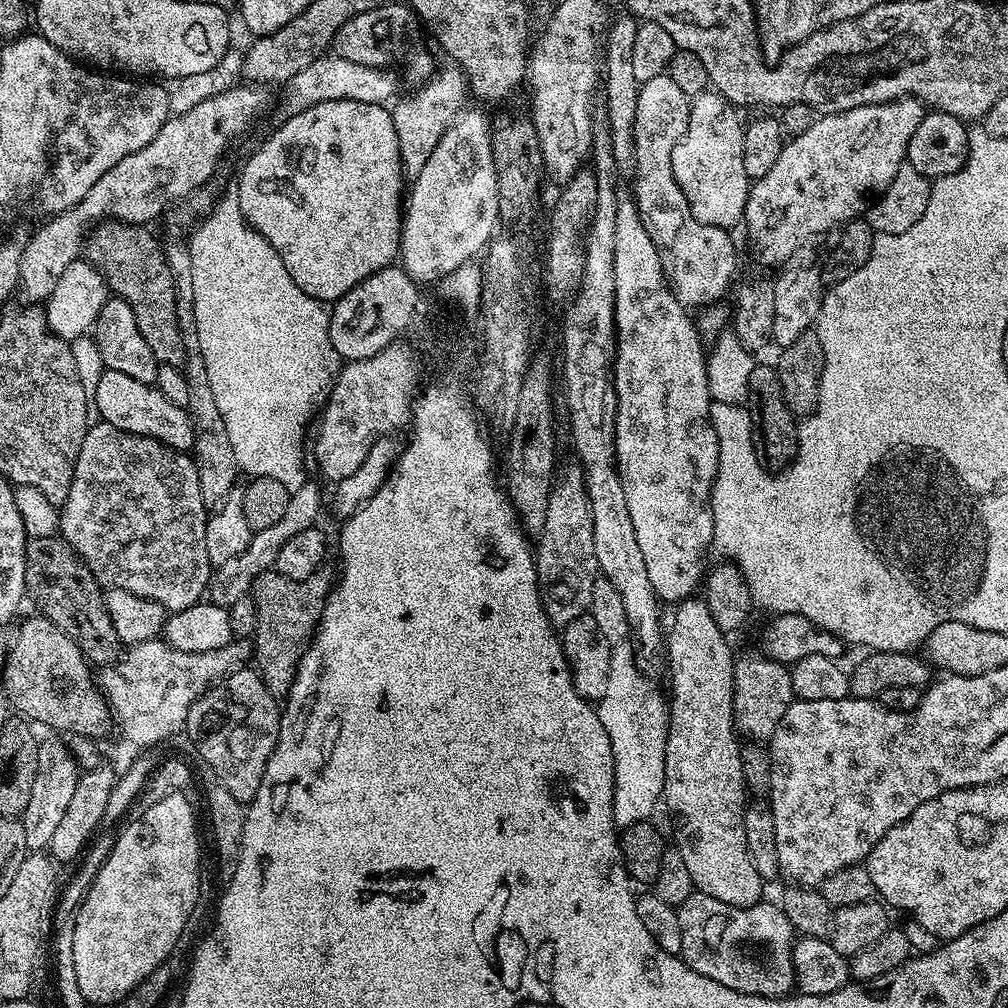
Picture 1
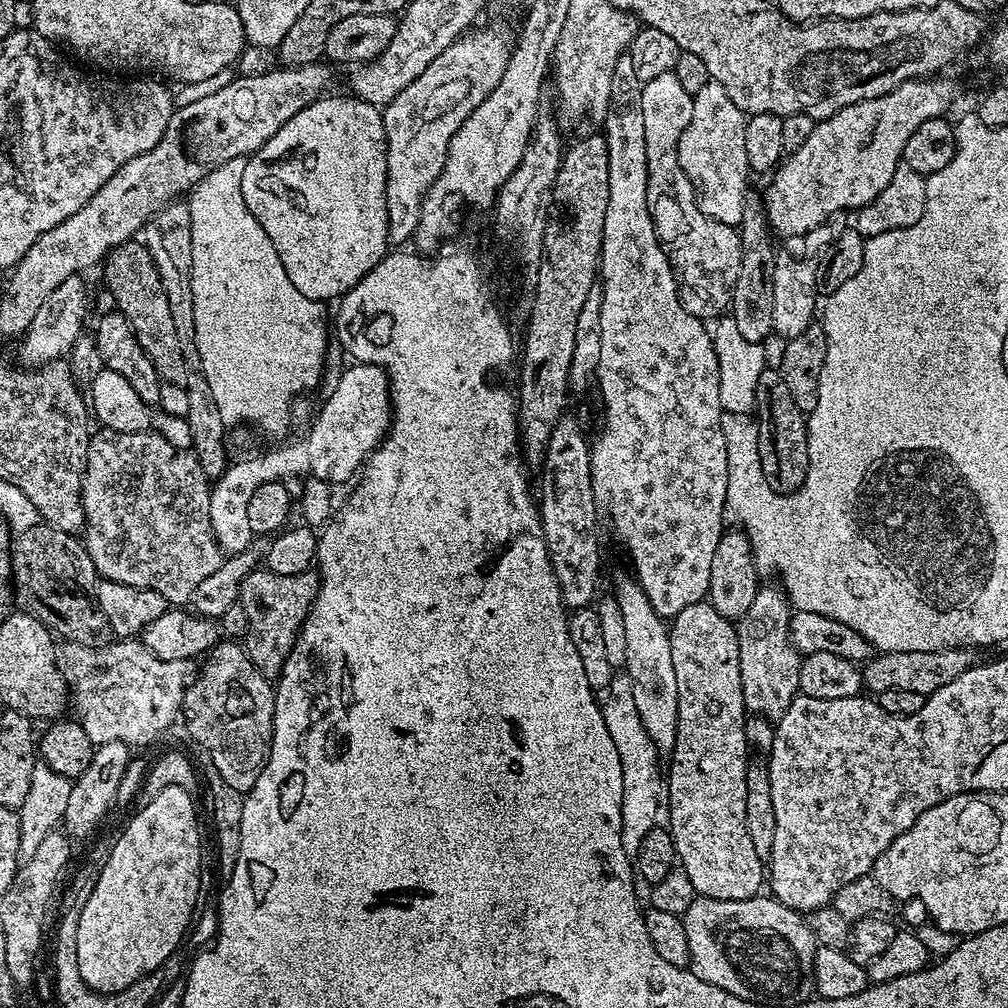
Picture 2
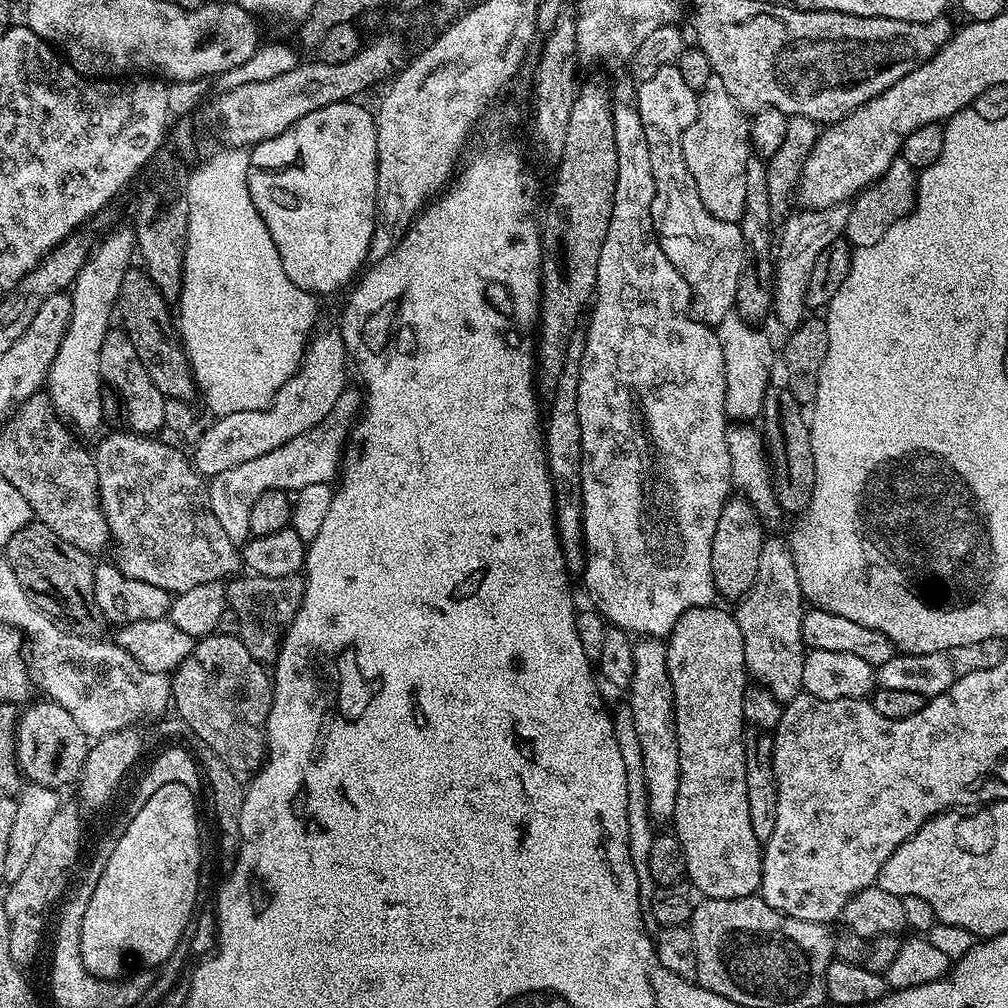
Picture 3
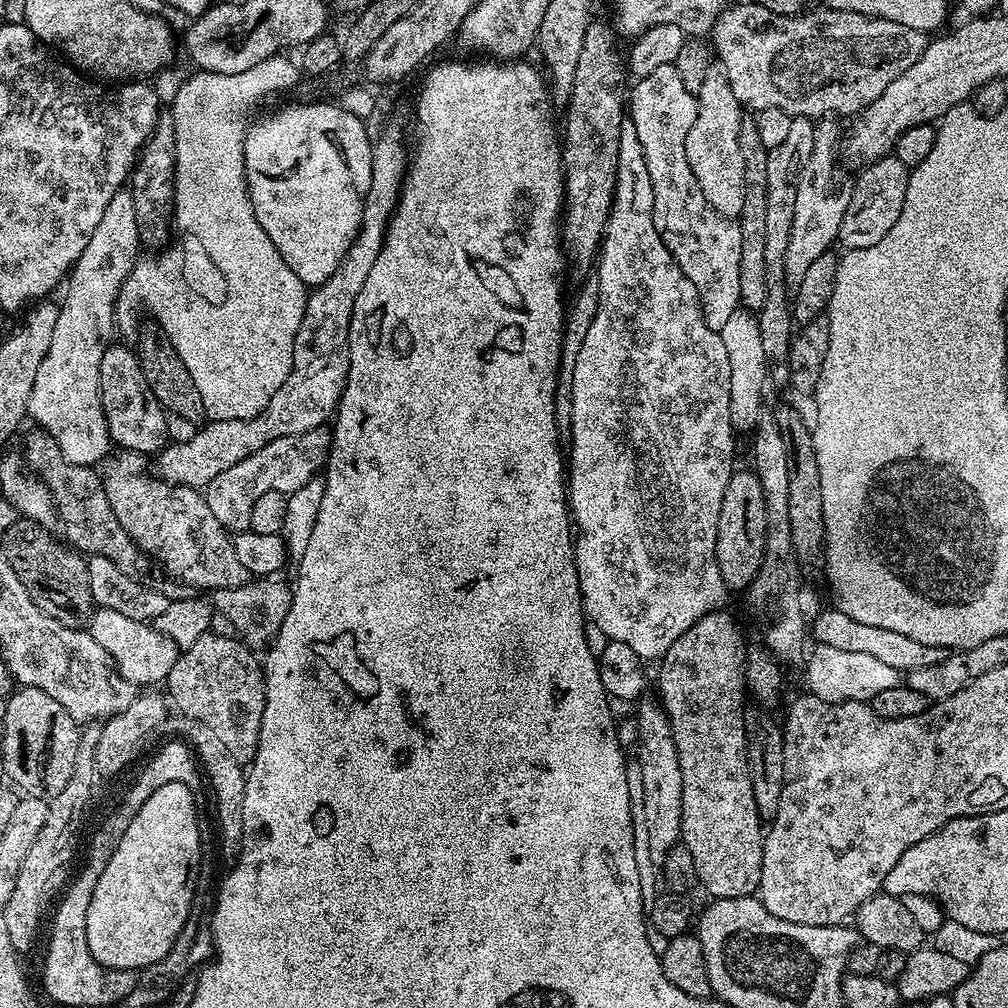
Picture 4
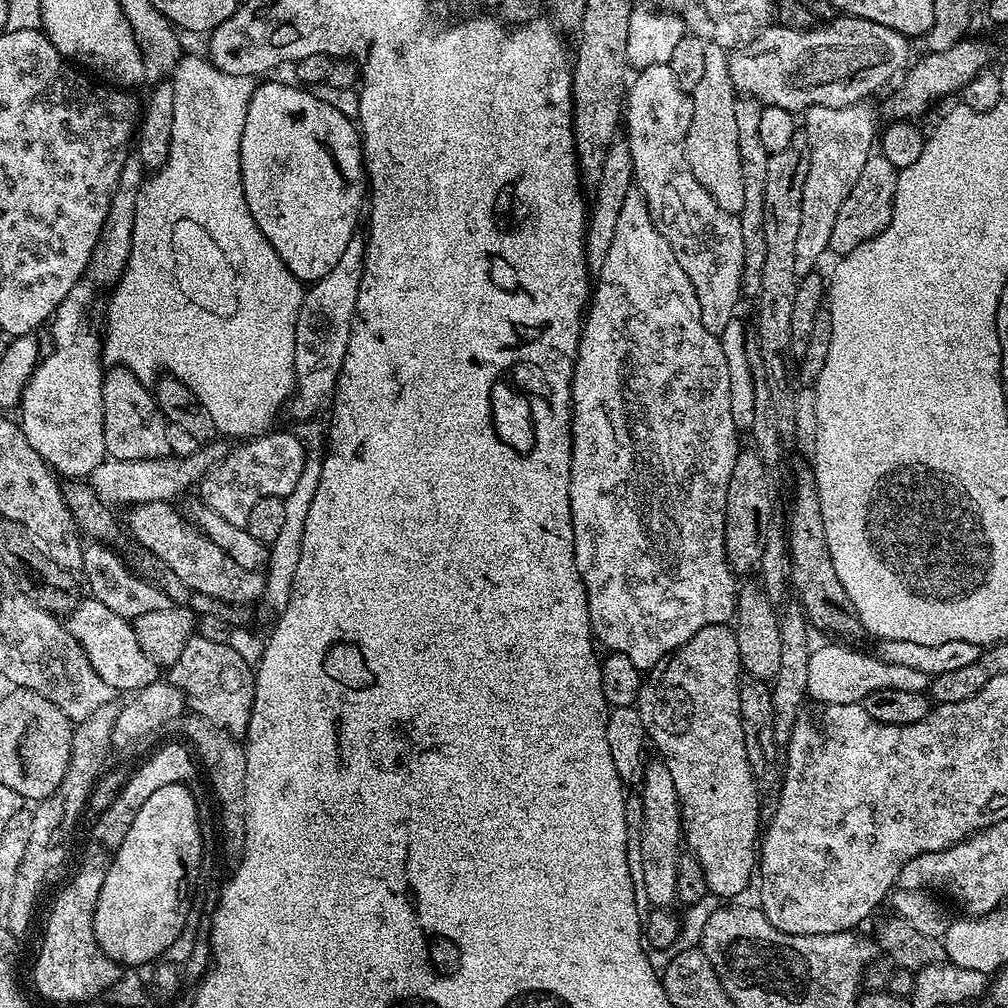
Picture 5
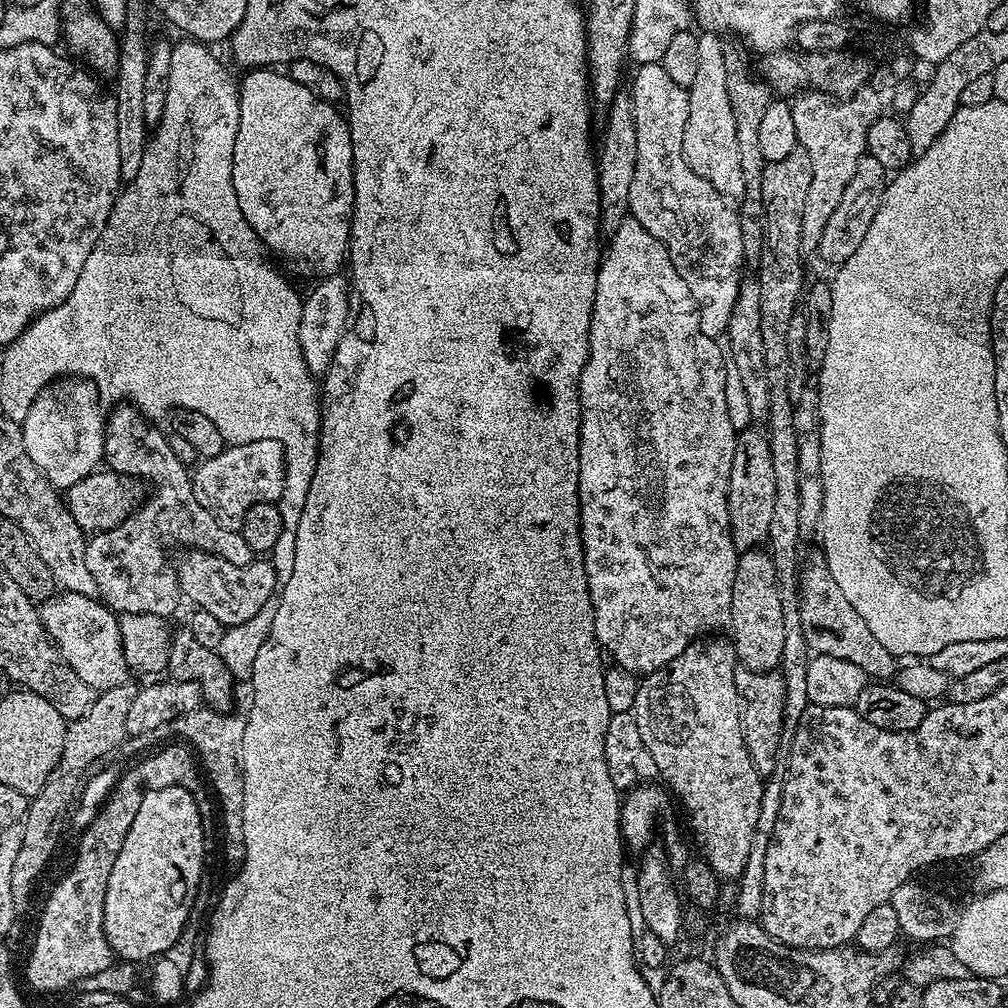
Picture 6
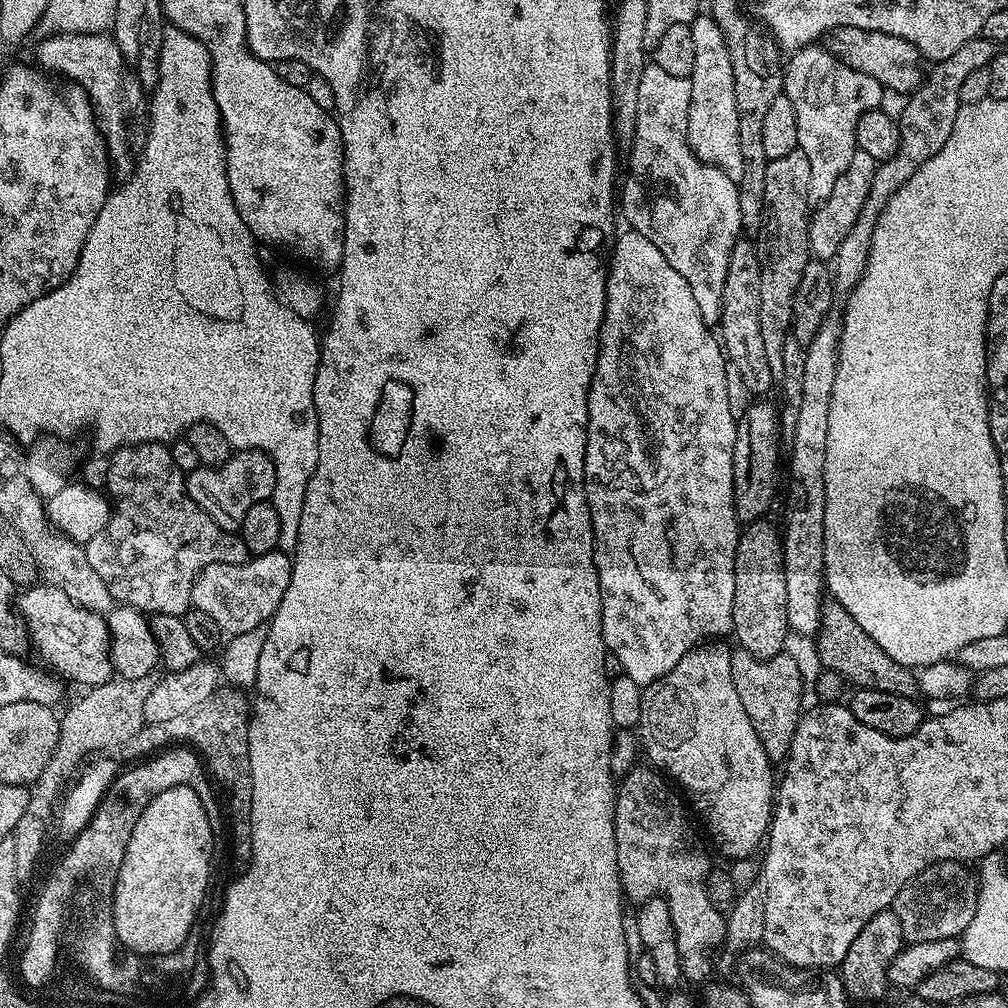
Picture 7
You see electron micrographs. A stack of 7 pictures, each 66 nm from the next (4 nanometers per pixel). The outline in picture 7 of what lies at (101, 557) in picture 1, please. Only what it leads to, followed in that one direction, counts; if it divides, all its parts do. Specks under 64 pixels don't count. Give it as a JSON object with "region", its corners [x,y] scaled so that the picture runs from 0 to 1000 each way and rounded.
{"region":[[[283,547],[265,548],[244,560],[209,560],[196,569],[190,582],[190,603],[208,609],[227,632],[263,622],[280,597],[290,572],[290,552]]]}

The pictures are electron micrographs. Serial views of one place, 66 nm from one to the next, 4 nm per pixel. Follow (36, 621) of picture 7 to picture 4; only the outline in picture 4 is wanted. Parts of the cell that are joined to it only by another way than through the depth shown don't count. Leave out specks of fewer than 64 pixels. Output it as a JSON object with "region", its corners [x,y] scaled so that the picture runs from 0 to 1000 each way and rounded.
{"region":[[[96,602],[90,609],[89,626],[93,637],[97,637],[97,641],[101,641],[101,645],[105,645],[105,649],[111,654],[120,673],[132,681],[162,680],[180,648],[174,637],[150,618],[125,613],[125,609],[117,609],[117,605]]]}

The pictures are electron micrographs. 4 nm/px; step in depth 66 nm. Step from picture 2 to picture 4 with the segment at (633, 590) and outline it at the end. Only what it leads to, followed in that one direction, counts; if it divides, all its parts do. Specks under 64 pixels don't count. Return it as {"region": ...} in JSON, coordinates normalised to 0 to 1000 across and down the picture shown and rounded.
{"region":[[[650,693],[634,695],[631,706],[631,726],[635,729],[635,751],[637,764],[637,804],[641,804],[641,824],[645,834],[645,851],[652,859],[658,858],[661,847],[670,837],[676,836],[677,819],[677,760],[673,744],[669,740],[667,718],[663,708]]]}

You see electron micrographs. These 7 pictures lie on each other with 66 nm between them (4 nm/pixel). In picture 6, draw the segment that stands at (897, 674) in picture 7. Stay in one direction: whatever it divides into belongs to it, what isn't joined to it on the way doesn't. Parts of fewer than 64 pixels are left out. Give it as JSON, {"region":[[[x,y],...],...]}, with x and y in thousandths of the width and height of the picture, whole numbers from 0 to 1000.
{"region":[[[810,546],[797,553],[792,563],[792,580],[796,625],[807,648],[847,657],[851,665],[867,675],[879,677],[888,672],[891,666],[890,652],[879,645],[879,641],[875,641],[871,633],[867,633],[863,621],[855,617],[855,609],[851,609],[847,601],[843,601],[839,588],[831,581],[831,577],[827,577],[827,569],[823,569],[823,562],[816,547]]]}

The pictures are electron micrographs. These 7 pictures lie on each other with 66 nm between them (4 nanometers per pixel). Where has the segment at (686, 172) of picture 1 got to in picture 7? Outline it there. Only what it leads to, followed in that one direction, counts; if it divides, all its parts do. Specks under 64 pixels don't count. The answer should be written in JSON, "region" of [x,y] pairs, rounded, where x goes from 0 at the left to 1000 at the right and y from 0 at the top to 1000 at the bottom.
{"region":[[[701,14],[691,15],[686,26],[688,34],[688,69],[685,76],[687,100],[683,114],[683,144],[693,159],[708,165],[716,173],[720,173],[720,177],[732,181],[736,177],[738,158],[736,157],[736,145],[732,145],[732,101],[728,101],[728,69],[724,66],[724,54],[720,50],[718,31]]]}

